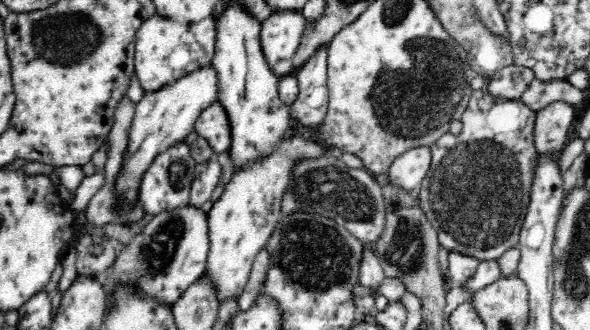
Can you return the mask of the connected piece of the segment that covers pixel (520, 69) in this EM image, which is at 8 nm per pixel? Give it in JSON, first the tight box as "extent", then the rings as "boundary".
{"extent":[487,63,536,100],"boundary":[[[515,63],[495,71],[490,76],[487,91],[493,97],[519,100],[521,94],[536,79],[534,72],[529,67]]]}

